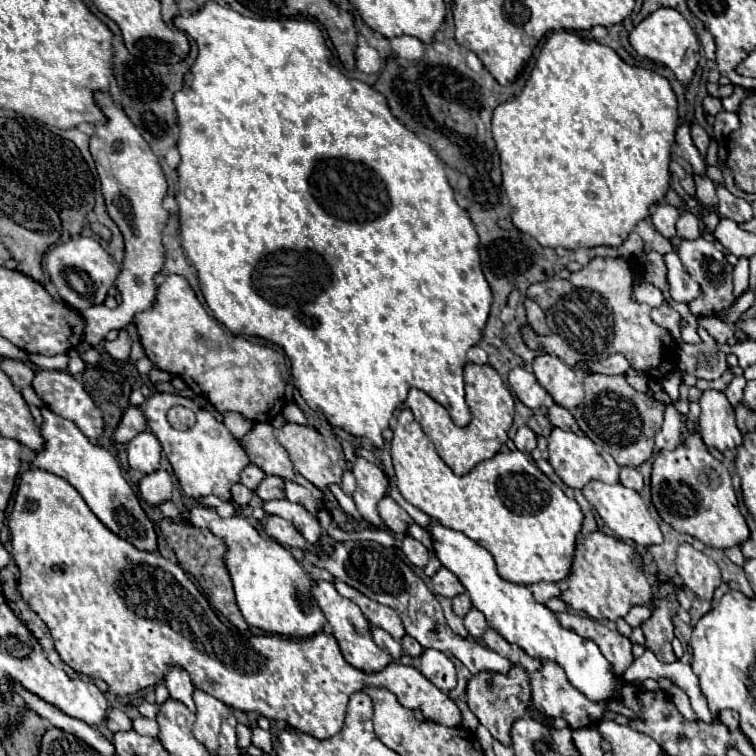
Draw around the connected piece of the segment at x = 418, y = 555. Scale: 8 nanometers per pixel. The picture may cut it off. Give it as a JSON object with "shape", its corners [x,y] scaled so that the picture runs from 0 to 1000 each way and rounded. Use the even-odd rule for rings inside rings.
{"shape":[[[536,708],[533,718],[530,718],[530,729],[536,731],[536,737],[549,747],[549,750],[562,750],[567,742],[567,729],[544,708]]]}

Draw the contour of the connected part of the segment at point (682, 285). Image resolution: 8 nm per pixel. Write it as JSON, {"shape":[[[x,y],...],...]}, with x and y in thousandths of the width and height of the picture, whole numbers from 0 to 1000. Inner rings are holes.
{"shape":[[[888,332],[888,335],[880,335],[877,343],[882,348],[882,372],[888,380],[888,393],[901,401],[911,401],[914,396],[919,396],[925,390],[925,377],[903,356],[898,337]]]}

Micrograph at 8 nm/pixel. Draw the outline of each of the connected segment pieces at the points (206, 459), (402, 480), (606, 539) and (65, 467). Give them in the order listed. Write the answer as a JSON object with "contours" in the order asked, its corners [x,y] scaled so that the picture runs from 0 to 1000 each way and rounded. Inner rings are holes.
{"contours":[[[[202,520],[192,538],[189,546],[194,552],[194,562],[202,570],[202,575],[210,581],[216,599],[221,602],[231,631],[239,639],[239,647],[245,649],[245,655],[250,660],[263,660],[263,657],[274,657],[274,655],[284,655],[295,663],[306,663],[306,642],[316,639],[316,628],[319,623],[329,615],[329,604],[321,597],[321,591],[316,589],[316,583],[306,575],[306,570],[287,557],[274,541],[263,538],[258,530],[253,528],[242,528],[242,525],[231,525],[231,522],[221,522],[221,520]],[[229,536],[242,536],[250,538],[258,549],[261,549],[261,560],[258,565],[253,565],[250,570],[234,570],[229,565],[224,565],[221,557],[221,544]]],[[[538,538],[528,544],[520,573],[517,604],[525,647],[538,665],[642,724],[668,769],[689,774],[713,769],[737,771],[753,761],[763,705],[771,694],[769,671],[726,636],[694,599],[663,597],[628,615],[615,631],[604,631],[583,610],[575,589],[565,581]]],[[[787,702],[766,716],[761,731],[761,758],[753,763],[753,776],[742,784],[742,792],[758,806],[774,808],[784,819],[816,821],[819,816],[827,816],[837,800],[858,800],[864,792],[861,771],[848,747],[848,737],[835,721]]],[[[54,538],[54,546],[57,546],[54,575],[60,581],[60,591],[57,591],[57,597],[46,599],[44,612],[52,620],[73,626],[81,634],[86,634],[89,639],[94,639],[104,649],[104,655],[112,660],[118,673],[128,681],[128,687],[144,702],[149,702],[152,708],[171,716],[173,721],[179,721],[187,729],[208,731],[205,697],[197,689],[197,684],[192,681],[192,676],[187,673],[184,660],[176,652],[173,642],[165,636],[152,604],[142,594],[118,586],[118,581],[104,570],[104,565],[97,557],[67,546],[62,538]]]]}

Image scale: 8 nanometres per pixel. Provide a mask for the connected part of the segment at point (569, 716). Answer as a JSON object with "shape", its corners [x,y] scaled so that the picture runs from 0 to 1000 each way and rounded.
{"shape":[[[721,874],[718,882],[708,890],[700,893],[702,898],[702,914],[705,914],[705,933],[710,935],[710,940],[726,946],[726,948],[745,948],[755,964],[766,964],[766,962],[787,962],[798,943],[800,943],[800,927],[779,927],[771,917],[766,917],[747,896],[747,888],[729,874]]]}

